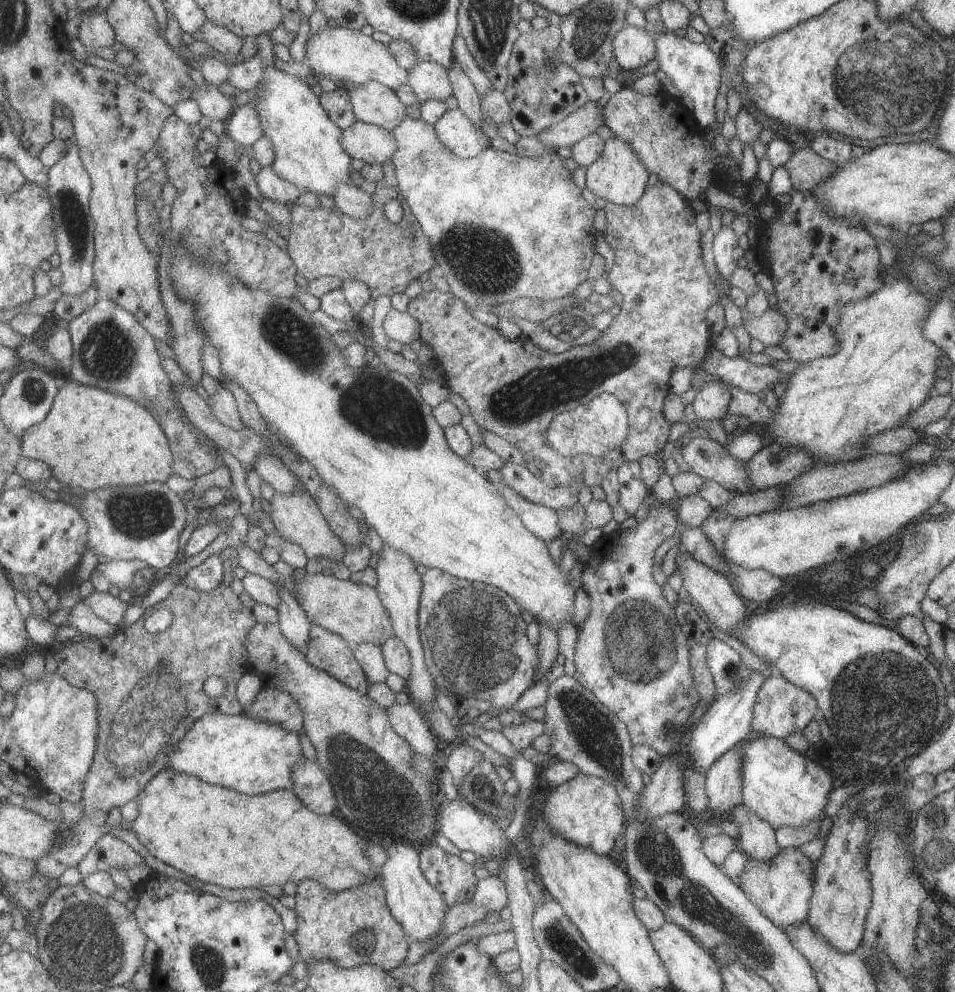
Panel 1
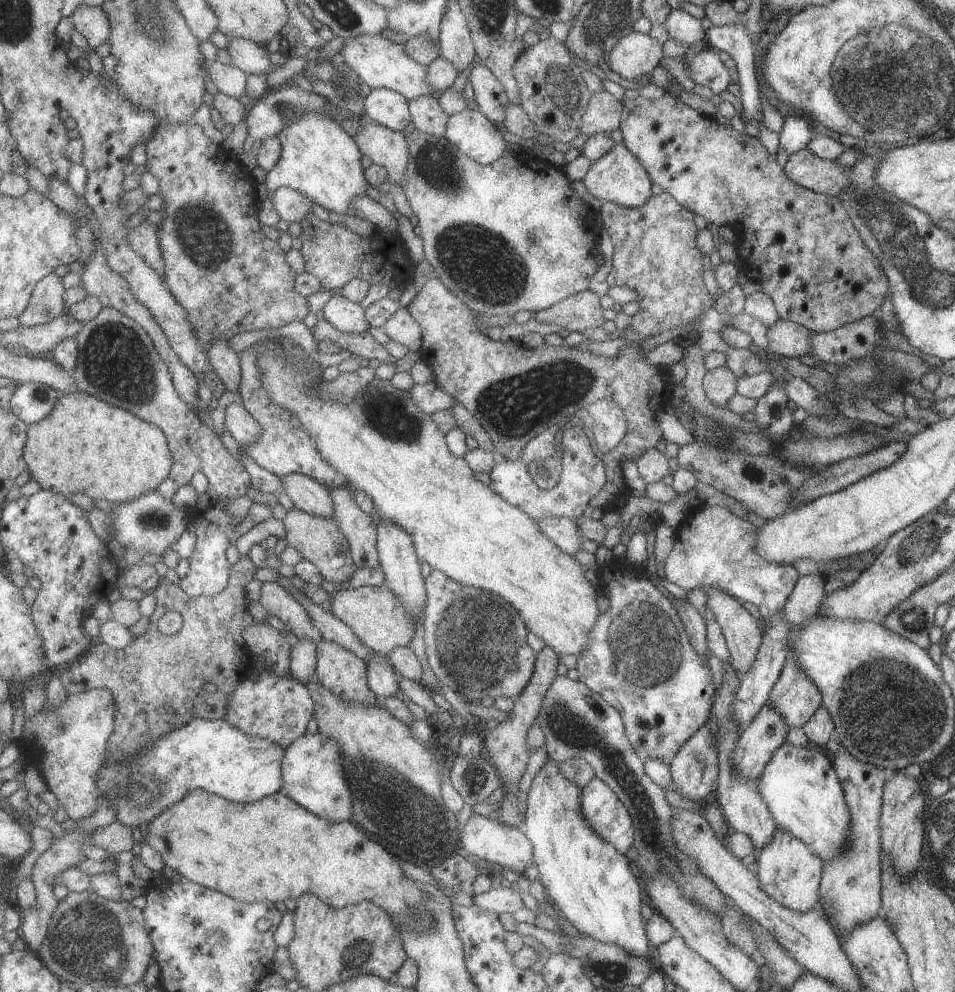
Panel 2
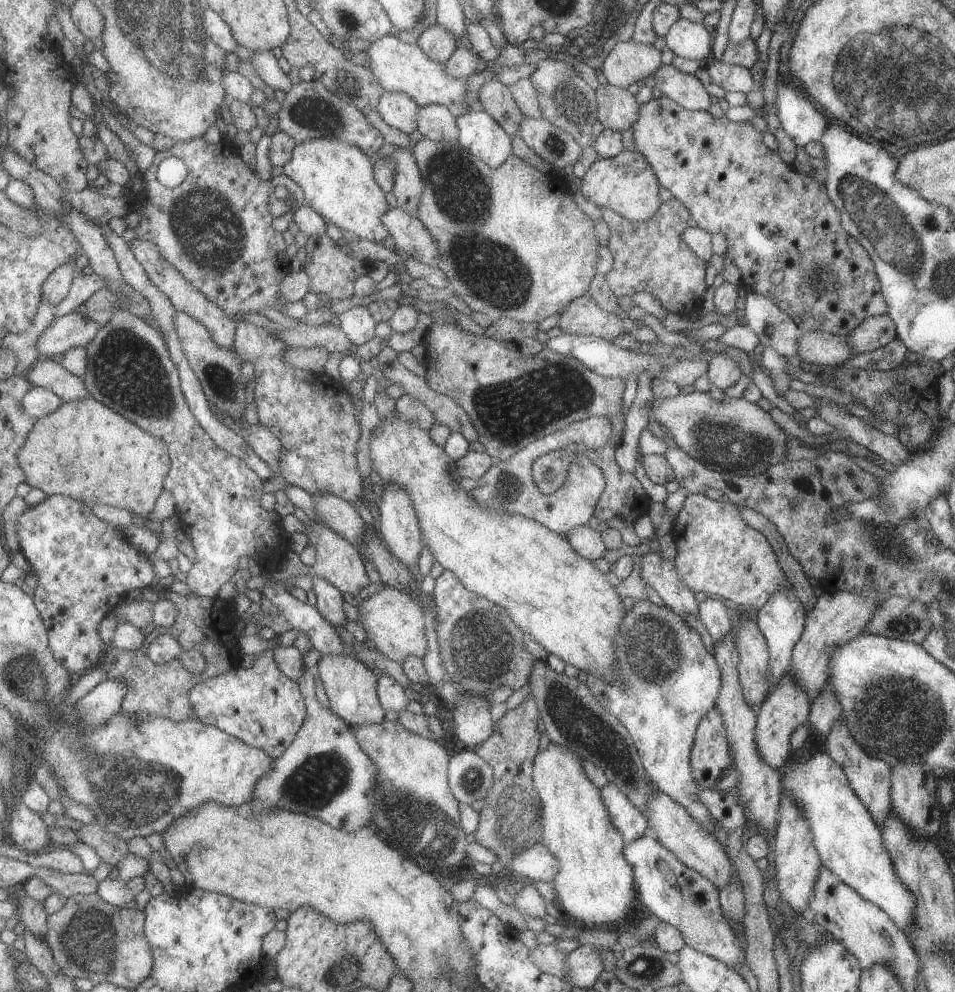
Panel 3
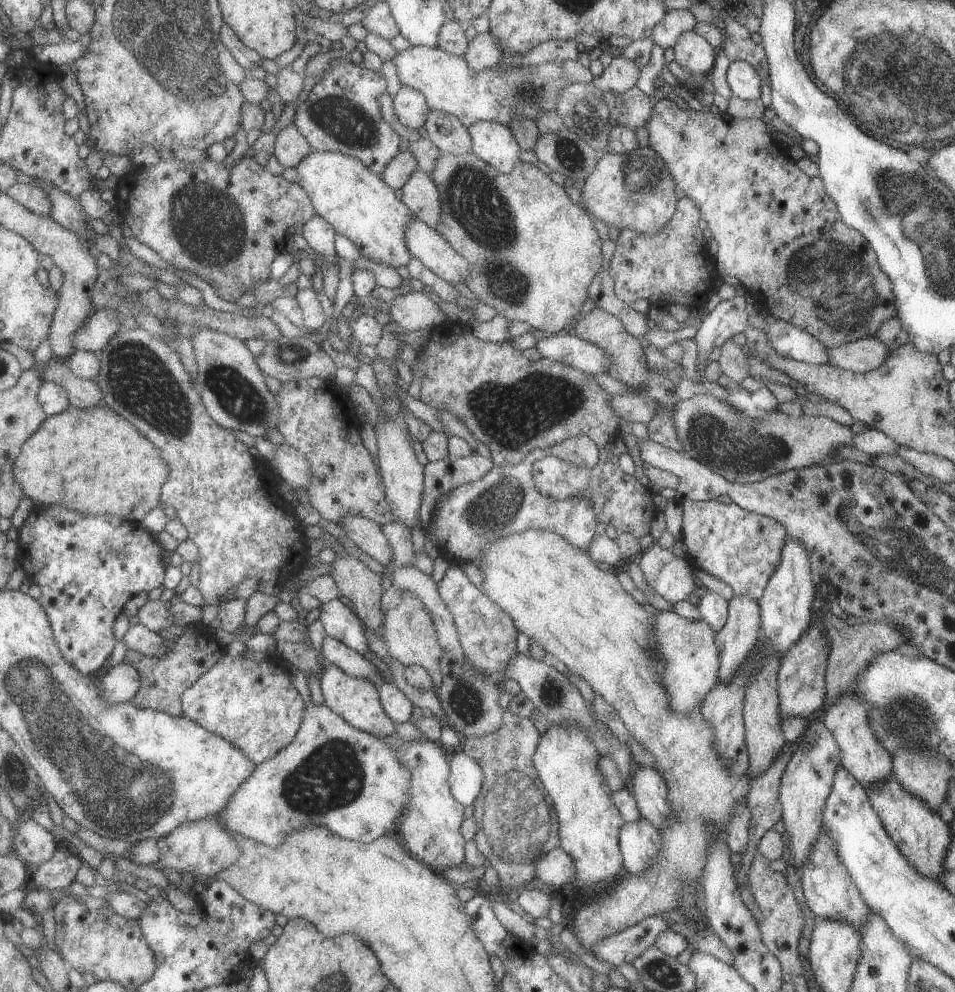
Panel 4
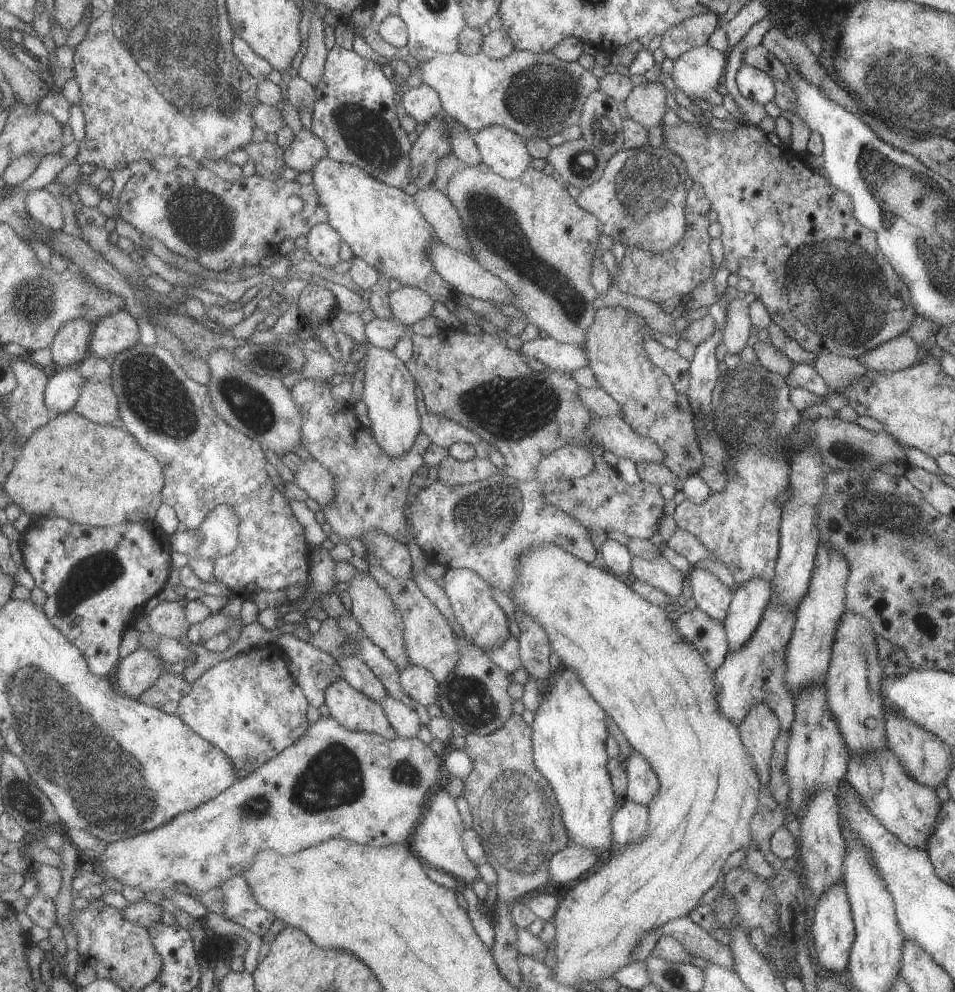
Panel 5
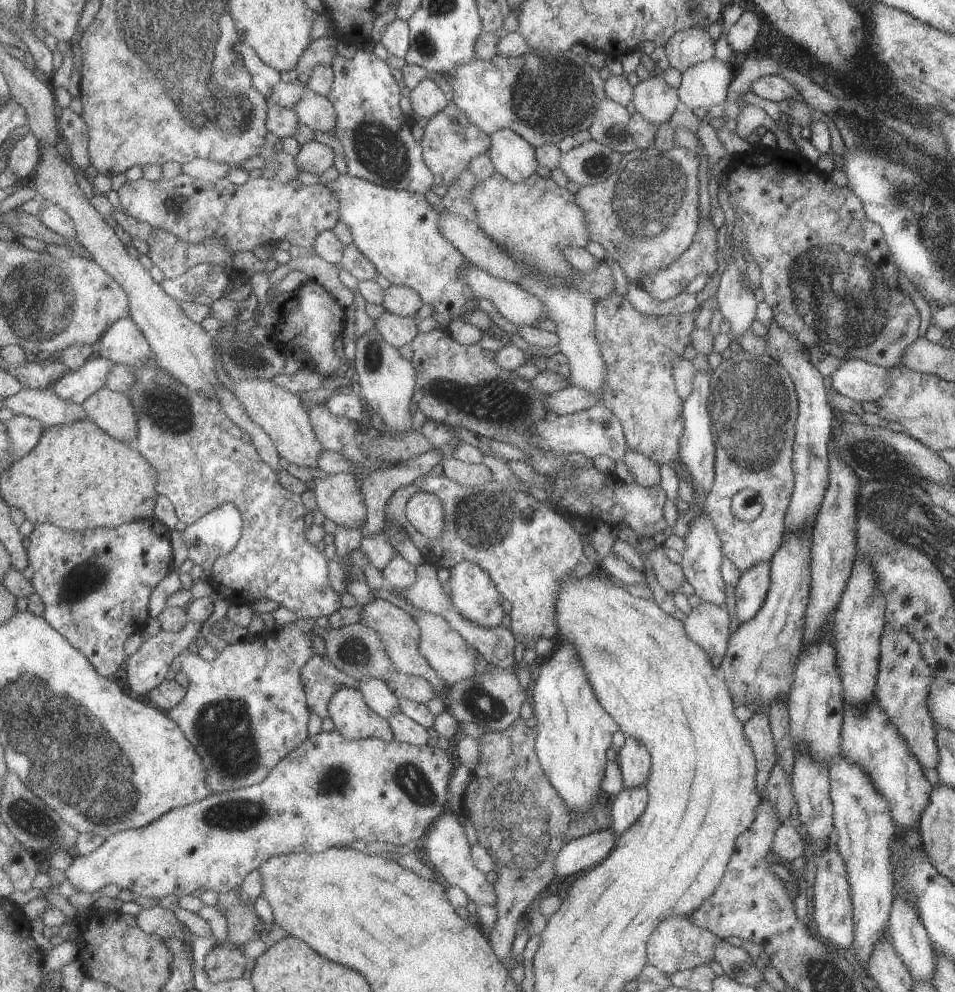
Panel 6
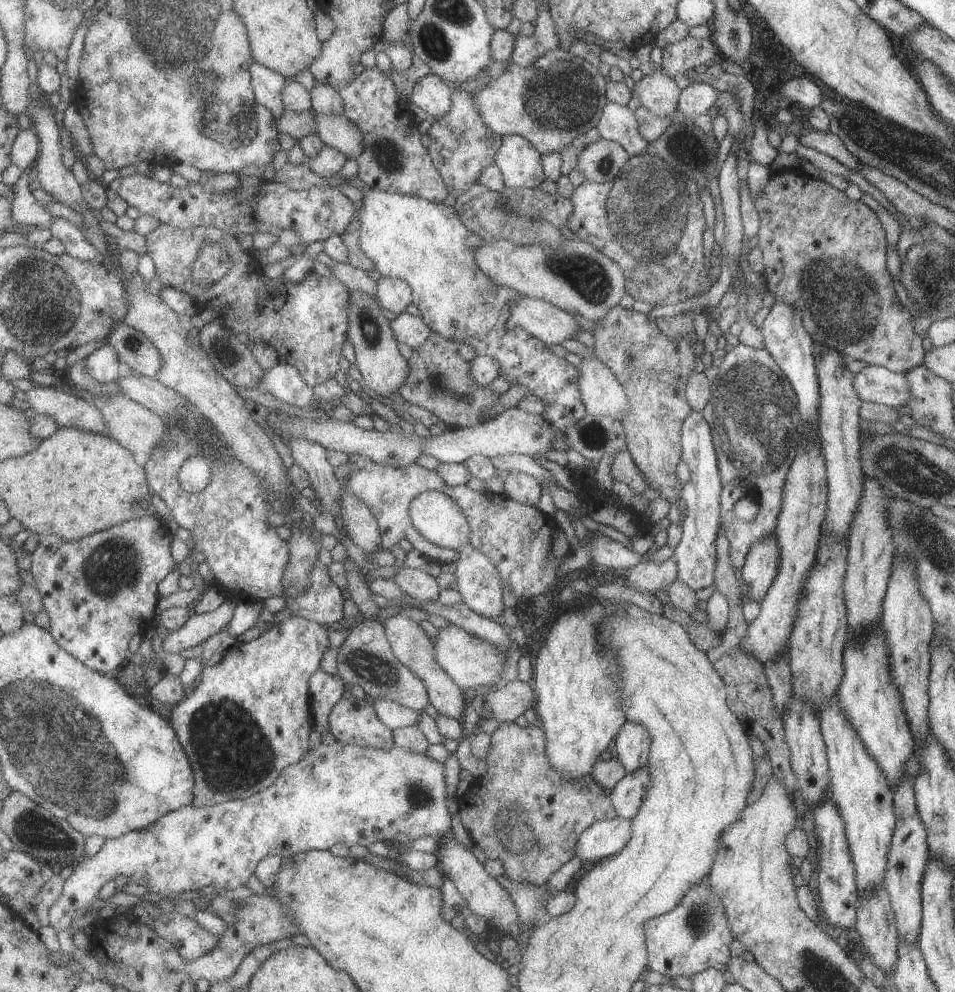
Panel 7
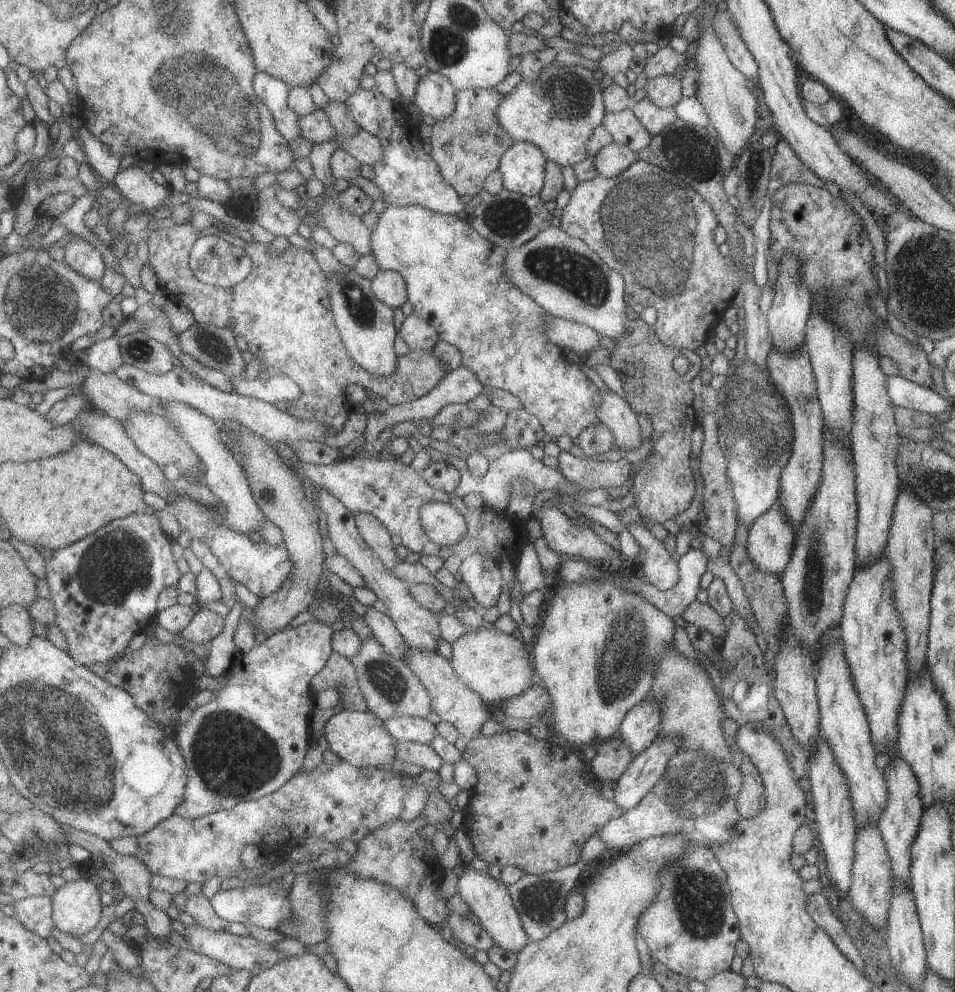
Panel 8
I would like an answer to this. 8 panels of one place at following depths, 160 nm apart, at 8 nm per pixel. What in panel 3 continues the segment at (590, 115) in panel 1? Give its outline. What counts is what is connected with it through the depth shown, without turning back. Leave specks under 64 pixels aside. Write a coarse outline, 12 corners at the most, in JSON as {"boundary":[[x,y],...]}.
{"boundary":[[598,85],[598,118],[606,129],[630,129],[639,104],[628,91]]}

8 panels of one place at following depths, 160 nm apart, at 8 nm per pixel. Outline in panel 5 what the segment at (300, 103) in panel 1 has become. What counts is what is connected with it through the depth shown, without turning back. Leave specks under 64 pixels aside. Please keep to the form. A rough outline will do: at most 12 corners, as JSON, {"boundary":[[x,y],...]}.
{"boundary":[[328,157],[328,223],[382,277],[454,304],[440,240],[404,189]]}

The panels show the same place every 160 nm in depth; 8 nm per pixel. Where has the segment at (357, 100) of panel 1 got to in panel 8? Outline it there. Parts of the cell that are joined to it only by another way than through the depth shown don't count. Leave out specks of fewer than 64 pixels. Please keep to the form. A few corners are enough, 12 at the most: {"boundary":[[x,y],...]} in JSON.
{"boundary":[[430,72],[413,108],[436,121],[455,111],[457,88]]}

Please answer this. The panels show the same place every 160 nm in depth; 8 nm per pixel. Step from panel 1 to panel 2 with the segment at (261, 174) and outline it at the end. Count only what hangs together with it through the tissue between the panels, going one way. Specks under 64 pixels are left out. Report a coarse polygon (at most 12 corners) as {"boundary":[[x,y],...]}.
{"boundary":[[290,187],[277,188],[273,205],[281,219],[301,223],[314,204]]}

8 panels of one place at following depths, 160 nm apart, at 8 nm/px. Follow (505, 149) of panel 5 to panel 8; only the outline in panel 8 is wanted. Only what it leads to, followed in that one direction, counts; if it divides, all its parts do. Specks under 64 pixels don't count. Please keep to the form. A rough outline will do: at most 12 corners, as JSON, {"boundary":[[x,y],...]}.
{"boundary":[[514,141],[498,170],[509,191],[538,196],[545,154]]}

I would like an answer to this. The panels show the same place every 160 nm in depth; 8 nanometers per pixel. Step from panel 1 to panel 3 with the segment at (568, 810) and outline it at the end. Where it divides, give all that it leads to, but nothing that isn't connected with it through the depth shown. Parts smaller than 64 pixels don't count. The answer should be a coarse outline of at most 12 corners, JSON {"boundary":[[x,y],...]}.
{"boundary":[[616,785],[600,790],[625,842],[644,835],[643,812]]}

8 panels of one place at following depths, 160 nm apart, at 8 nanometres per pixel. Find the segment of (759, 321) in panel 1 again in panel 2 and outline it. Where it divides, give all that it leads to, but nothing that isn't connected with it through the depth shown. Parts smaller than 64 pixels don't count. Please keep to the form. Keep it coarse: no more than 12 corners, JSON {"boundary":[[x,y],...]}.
{"boundary":[[779,318],[767,333],[770,348],[798,360],[811,352],[811,331]]}

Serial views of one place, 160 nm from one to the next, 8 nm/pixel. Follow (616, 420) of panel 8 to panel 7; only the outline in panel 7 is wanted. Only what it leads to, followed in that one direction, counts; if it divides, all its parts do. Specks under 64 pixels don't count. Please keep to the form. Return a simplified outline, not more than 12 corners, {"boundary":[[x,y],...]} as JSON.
{"boundary":[[582,358],[579,387],[590,415],[621,420],[629,400],[598,358]]}

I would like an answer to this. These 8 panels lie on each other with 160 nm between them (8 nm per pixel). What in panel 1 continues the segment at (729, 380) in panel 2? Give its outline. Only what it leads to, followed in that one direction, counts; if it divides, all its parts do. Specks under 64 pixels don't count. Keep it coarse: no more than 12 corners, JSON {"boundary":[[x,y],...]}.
{"boundary":[[721,380],[704,384],[696,393],[697,419],[724,419],[731,403]]}

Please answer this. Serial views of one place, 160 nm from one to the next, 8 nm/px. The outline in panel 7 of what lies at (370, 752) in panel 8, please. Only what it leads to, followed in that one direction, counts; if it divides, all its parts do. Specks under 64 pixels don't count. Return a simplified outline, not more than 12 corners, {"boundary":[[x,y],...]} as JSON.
{"boundary":[[342,696],[329,714],[335,740],[394,748],[368,698]]}

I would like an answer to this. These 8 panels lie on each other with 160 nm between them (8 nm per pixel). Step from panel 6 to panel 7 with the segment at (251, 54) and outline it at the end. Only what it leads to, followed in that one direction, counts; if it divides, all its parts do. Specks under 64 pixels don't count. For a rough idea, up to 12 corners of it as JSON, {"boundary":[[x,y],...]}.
{"boundary":[[254,60],[249,71],[256,102],[279,119],[285,76]]}

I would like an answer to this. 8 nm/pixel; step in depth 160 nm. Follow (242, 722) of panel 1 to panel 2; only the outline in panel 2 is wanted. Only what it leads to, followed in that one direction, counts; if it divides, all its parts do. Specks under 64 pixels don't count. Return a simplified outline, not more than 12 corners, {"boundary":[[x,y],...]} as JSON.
{"boundary":[[192,719],[100,767],[118,822],[150,824],[196,789],[280,791],[285,749]]}

